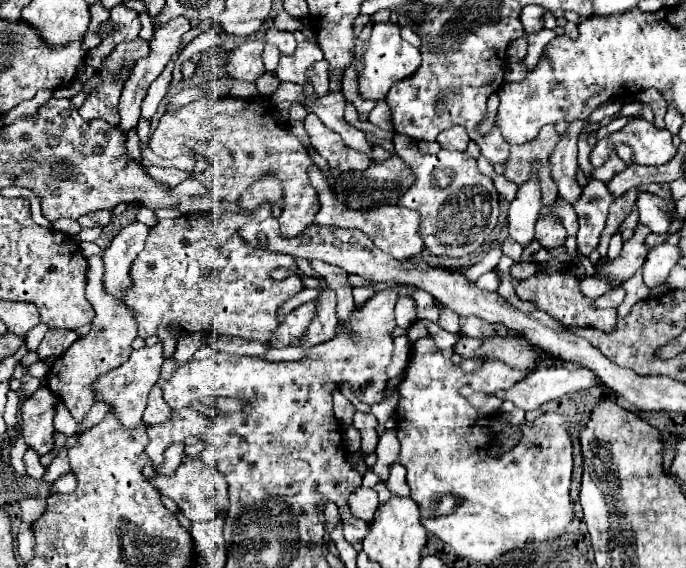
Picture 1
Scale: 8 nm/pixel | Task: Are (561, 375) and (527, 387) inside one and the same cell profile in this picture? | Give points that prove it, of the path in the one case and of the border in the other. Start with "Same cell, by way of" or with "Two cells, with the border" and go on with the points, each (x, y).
Same cell, by way of (531, 389)

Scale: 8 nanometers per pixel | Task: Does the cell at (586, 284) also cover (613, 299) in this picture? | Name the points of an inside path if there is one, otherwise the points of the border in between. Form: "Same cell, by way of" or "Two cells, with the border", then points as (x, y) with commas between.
Two cells, with the border (594, 301), (596, 300), (596, 298), (600, 298), (602, 294), (606, 294), (606, 292), (609, 292), (610, 290), (614, 289)

